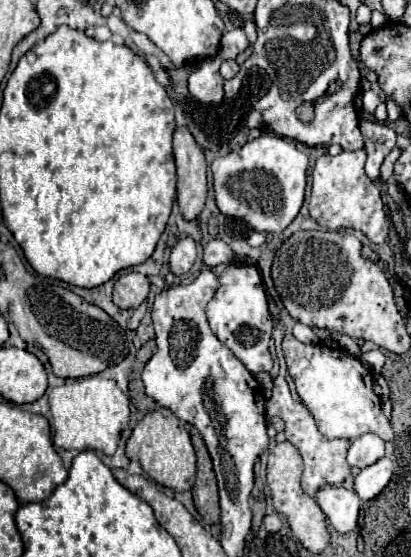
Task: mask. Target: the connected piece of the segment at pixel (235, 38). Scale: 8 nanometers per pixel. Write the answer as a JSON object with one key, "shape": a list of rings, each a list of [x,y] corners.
{"shape":[[[234,28],[234,30],[230,30],[230,32],[226,32],[222,36],[218,58],[220,60],[234,60],[246,48],[248,48],[248,40],[246,40],[244,30],[242,28]]]}

